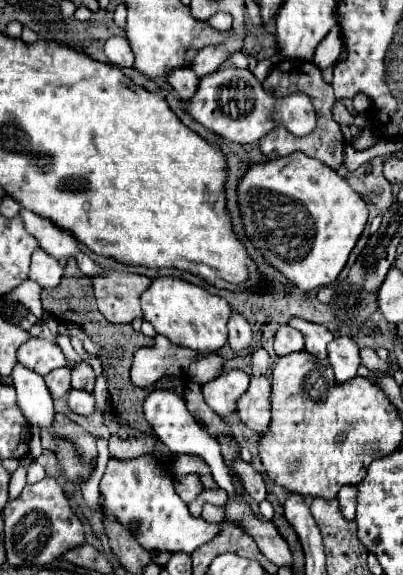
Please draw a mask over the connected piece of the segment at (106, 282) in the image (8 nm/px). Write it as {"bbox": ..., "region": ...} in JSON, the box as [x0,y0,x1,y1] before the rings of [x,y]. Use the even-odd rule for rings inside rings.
{"bbox":[90,270,148,324],"region":[[[104,270],[102,274],[90,276],[90,280],[98,310],[108,322],[128,324],[134,318],[142,318],[138,298],[148,288],[148,276]]]}

